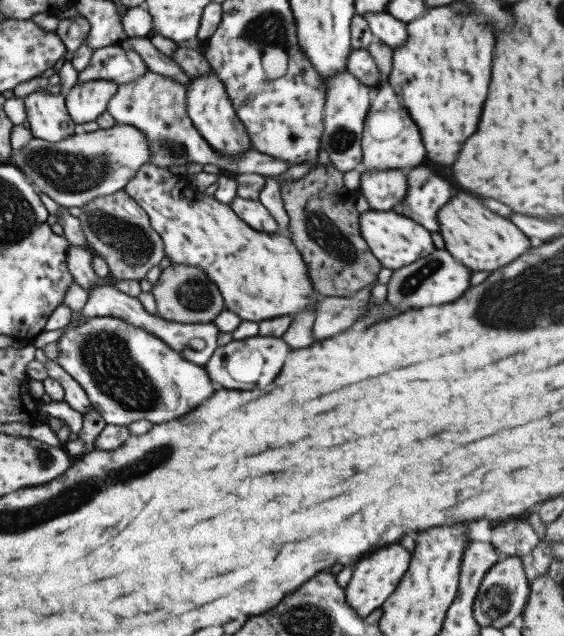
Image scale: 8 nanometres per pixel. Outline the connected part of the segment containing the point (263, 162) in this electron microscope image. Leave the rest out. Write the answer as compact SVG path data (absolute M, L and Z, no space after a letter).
M146 71L144 75L138 76L135 80L127 84L118 85L117 92L108 101L107 112L116 120L117 124L132 124L134 128L138 128L146 140L148 140L149 148L149 164L158 168L170 168L171 166L188 165L189 163L200 164L202 166L213 164L222 170L228 170L236 173L254 173L261 174L265 177L282 175L288 168L291 167L290 162L279 160L269 156L268 154L261 154L251 148L250 151L239 155L238 157L222 157L214 150L211 150L210 144L202 138L202 135L188 116L186 110L187 88L182 87L176 80L172 78L163 77L161 74L156 74L154 71Z

